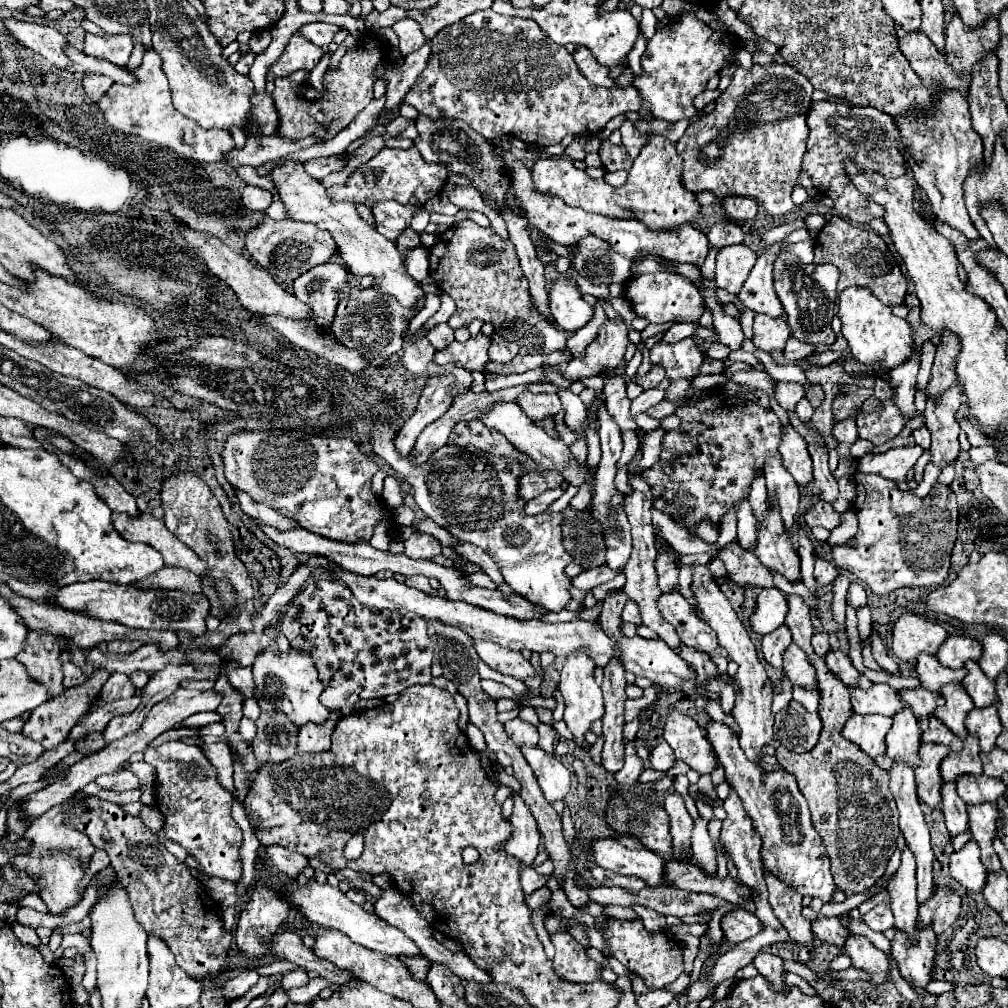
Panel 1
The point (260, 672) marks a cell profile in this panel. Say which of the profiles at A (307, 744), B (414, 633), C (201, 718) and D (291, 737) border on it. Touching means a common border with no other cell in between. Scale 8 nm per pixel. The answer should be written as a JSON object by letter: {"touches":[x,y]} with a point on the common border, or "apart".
{"A":{"touches":[317,723]},"B":{"touches":[317,675]},"C":"apart","D":{"touches":[283,714]}}

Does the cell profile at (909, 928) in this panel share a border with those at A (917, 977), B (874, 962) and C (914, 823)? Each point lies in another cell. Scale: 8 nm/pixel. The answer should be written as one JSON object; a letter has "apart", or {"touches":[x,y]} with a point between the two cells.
{"A":{"touches":[907,937]},"B":"apart","C":{"touches":[915,873]}}

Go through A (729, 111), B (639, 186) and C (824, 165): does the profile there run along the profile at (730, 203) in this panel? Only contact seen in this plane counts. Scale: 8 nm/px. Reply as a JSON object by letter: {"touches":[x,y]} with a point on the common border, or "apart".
{"A":{"touches":[744,197]},"B":"apart","C":"apart"}

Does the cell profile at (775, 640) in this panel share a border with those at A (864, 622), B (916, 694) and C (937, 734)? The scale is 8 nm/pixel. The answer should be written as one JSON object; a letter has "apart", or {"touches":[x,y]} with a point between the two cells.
{"A":"apart","B":"apart","C":"apart"}

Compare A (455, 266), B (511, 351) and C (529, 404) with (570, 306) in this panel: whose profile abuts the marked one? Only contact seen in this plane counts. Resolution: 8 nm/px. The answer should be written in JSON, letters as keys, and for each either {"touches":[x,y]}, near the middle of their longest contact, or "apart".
{"A":{"touches":[557,327]},"B":"apart","C":"apart"}

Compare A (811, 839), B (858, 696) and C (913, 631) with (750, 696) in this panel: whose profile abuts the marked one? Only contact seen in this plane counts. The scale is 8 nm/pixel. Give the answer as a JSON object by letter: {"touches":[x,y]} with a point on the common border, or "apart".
{"A":{"touches":[745,753]},"B":"apart","C":"apart"}

